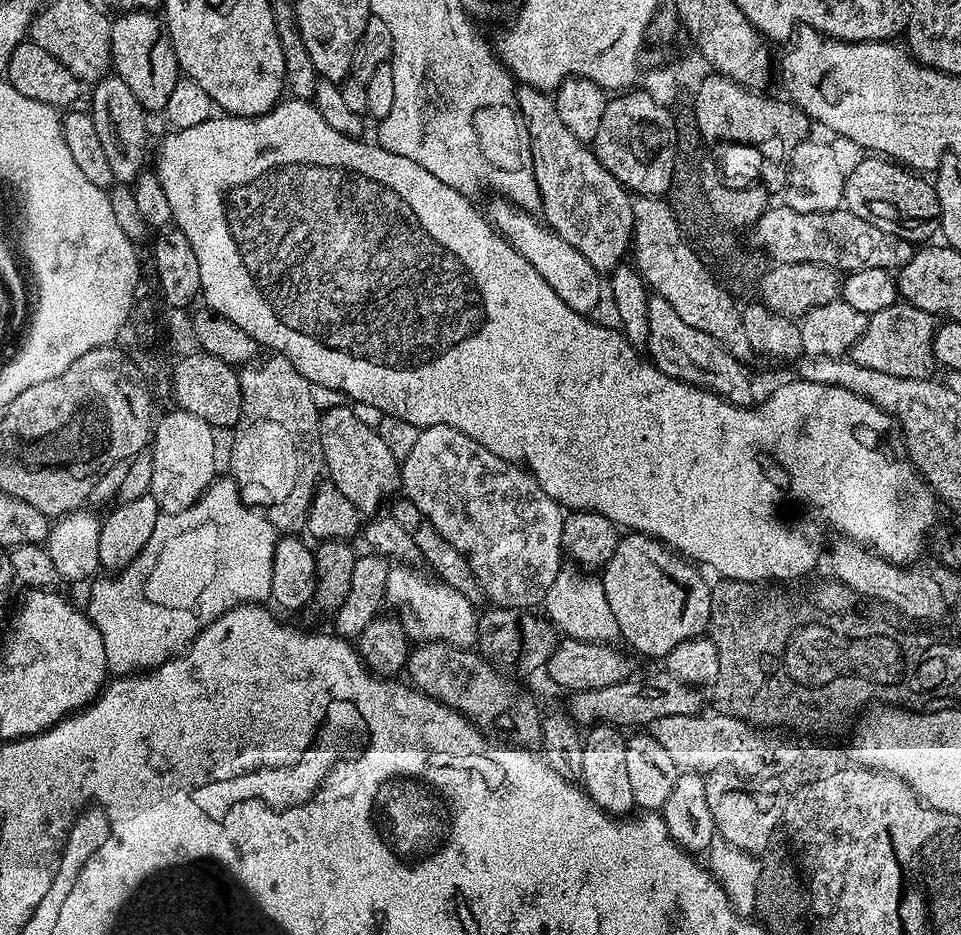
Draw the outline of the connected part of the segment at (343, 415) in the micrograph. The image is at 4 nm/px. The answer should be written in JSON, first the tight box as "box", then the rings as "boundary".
{"box":[318,404,401,514],"boundary":[[[336,404],[328,409],[325,407],[320,413],[318,434],[322,442],[326,476],[335,488],[342,490],[345,498],[354,502],[361,514],[376,514],[381,511],[380,503],[387,496],[401,491],[398,456],[379,436],[381,433],[368,425],[363,415],[356,416],[355,407],[344,404]]]}

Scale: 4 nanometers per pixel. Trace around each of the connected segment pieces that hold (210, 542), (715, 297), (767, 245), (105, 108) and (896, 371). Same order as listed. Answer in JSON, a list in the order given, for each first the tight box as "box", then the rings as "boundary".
[{"box":[86,476,278,676],"boundary":[[[226,476],[224,479],[221,477],[214,480],[213,484],[190,507],[186,507],[180,512],[165,511],[159,513],[152,535],[150,535],[148,542],[146,542],[141,552],[134,557],[131,563],[118,573],[108,574],[106,578],[99,577],[91,581],[91,584],[93,584],[92,589],[88,592],[86,615],[98,630],[98,634],[102,634],[102,646],[106,646],[106,662],[108,663],[109,673],[116,676],[127,676],[129,674],[146,672],[150,668],[156,668],[160,664],[165,664],[167,660],[180,655],[191,644],[192,639],[208,626],[210,622],[217,620],[218,617],[236,607],[237,604],[265,603],[271,594],[273,556],[277,541],[278,533],[268,518],[257,509],[252,509],[247,504],[244,504],[241,500],[241,494],[237,490],[236,481]]]},{"box":[631,196,753,362],"boundary":[[[636,196],[633,199],[631,247],[634,256],[636,252],[634,267],[644,283],[655,295],[666,298],[666,302],[674,306],[682,322],[694,326],[694,330],[702,330],[702,334],[710,334],[710,338],[734,354],[734,358],[745,362],[753,359],[746,329],[742,327],[742,308],[737,297],[729,294],[719,279],[700,261],[699,252],[685,240],[667,199],[659,196]]]},{"box":[750,206,914,274],"boundary":[[[769,206],[758,218],[758,222],[753,224],[750,235],[757,249],[769,261],[778,264],[789,264],[790,262],[810,262],[811,264],[821,264],[831,268],[837,274],[847,274],[858,270],[874,270],[875,268],[887,268],[889,270],[899,270],[906,262],[910,262],[914,246],[906,238],[898,238],[898,234],[886,234],[886,230],[878,230],[878,226],[873,226],[871,222],[866,222],[866,218],[858,218],[849,208],[839,207],[826,213],[796,213],[794,209],[781,206]]]},{"box":[90,75,148,186],"boundary":[[[107,75],[97,81],[93,88],[90,115],[94,122],[94,130],[97,131],[98,139],[104,147],[112,179],[116,184],[130,186],[135,183],[145,167],[144,158],[148,146],[147,115],[130,88],[126,86],[126,82],[122,82],[119,76]]]},{"box":[850,302,938,378],"boundary":[[[907,302],[891,304],[886,306],[886,310],[878,310],[874,315],[869,316],[866,330],[862,334],[862,338],[858,338],[858,342],[853,346],[850,359],[858,366],[870,367],[871,370],[880,370],[899,378],[929,378],[933,375],[932,371],[937,371],[938,368],[932,349],[932,340],[936,337],[937,327],[937,317],[933,316],[931,312],[918,310]]]}]

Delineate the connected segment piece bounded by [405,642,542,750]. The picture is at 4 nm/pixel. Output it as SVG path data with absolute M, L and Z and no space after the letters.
M420 642L408 653L408 662L405 668L409 681L419 691L450 706L456 712L471 720L481 732L492 738L499 738L509 745L517 748L531 748L533 750L541 747L542 738L542 711L536 705L536 700L523 688L519 679L511 676L503 676L500 669L495 668L490 661L485 660L479 651L472 648L455 648L453 644L442 644L439 642Z

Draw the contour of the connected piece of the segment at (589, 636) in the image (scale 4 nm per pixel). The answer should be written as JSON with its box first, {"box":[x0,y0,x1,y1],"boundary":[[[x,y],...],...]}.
{"box":[542,567,620,641],"boundary":[[[561,567],[560,573],[554,578],[554,586],[546,590],[542,608],[543,611],[548,611],[547,619],[569,640],[615,641],[620,636],[620,631],[614,613],[610,610],[610,602],[606,602],[603,583],[579,567],[569,567]]]}

